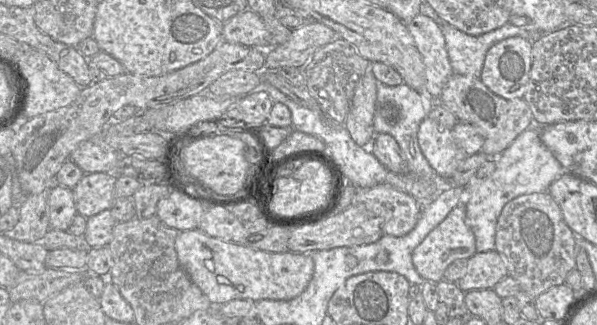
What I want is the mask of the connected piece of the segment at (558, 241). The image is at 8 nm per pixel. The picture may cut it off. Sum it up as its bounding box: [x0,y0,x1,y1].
[495,192,576,298]

